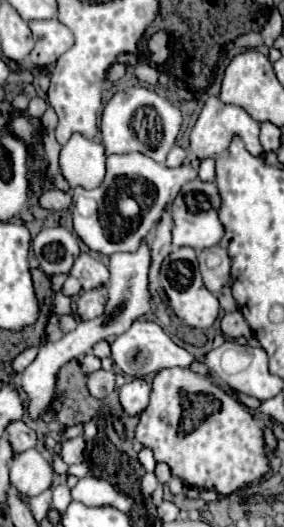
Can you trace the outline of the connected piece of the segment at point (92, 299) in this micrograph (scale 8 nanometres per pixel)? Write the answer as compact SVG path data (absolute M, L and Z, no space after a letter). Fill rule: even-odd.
M97 288L97 290L91 290L91 292L81 292L79 298L77 298L75 314L81 320L93 320L93 318L103 314L105 302L107 302L107 288Z

